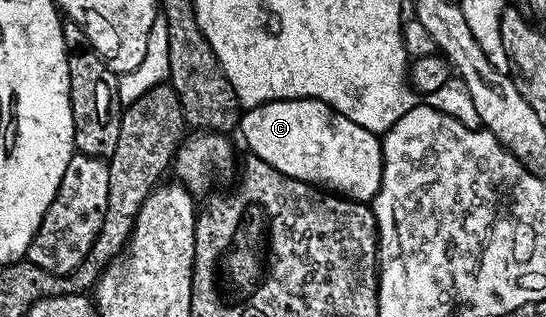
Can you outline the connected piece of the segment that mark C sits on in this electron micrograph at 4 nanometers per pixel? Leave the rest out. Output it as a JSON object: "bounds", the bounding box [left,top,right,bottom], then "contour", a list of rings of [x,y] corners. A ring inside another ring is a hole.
{"bounds":[237,100,383,202],"contour":[[[271,100],[267,104],[258,104],[240,115],[237,132],[243,135],[250,155],[269,162],[269,166],[281,170],[281,174],[289,174],[289,178],[297,178],[332,194],[360,202],[374,201],[381,186],[383,146],[380,137],[365,130],[365,126],[357,126],[357,122],[349,122],[345,114],[327,104],[320,104],[318,100]]]}

